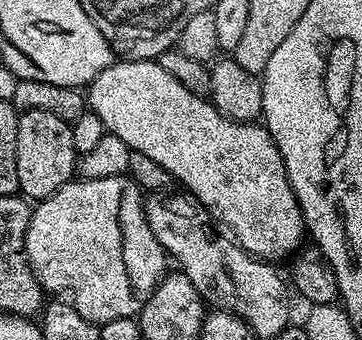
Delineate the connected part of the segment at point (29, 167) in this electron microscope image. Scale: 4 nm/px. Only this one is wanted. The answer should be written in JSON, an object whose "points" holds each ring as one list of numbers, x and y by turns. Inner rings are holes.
{"points":[[46,109,21,111,19,117,16,150,19,194,29,201,49,199,62,185,73,182,78,171,72,125,62,117,54,117,54,113,46,113]]}

